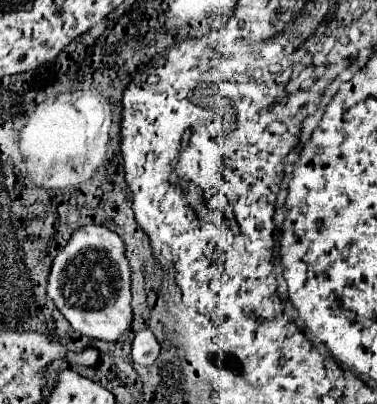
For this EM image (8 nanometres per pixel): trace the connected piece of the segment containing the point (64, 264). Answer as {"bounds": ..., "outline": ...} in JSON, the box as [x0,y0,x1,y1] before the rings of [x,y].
{"bounds":[48,226,132,342],"outline":[[[84,226],[72,234],[52,264],[48,294],[76,332],[104,342],[118,340],[132,324],[130,264],[124,240],[106,226]]]}

